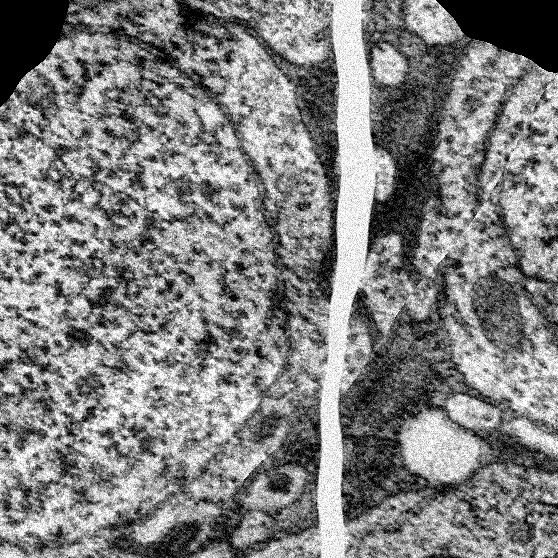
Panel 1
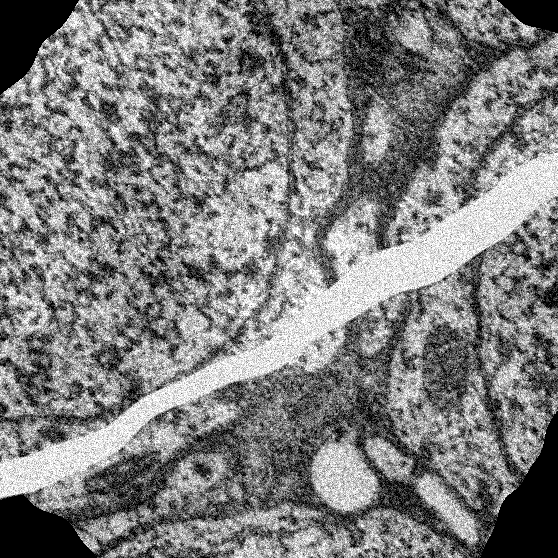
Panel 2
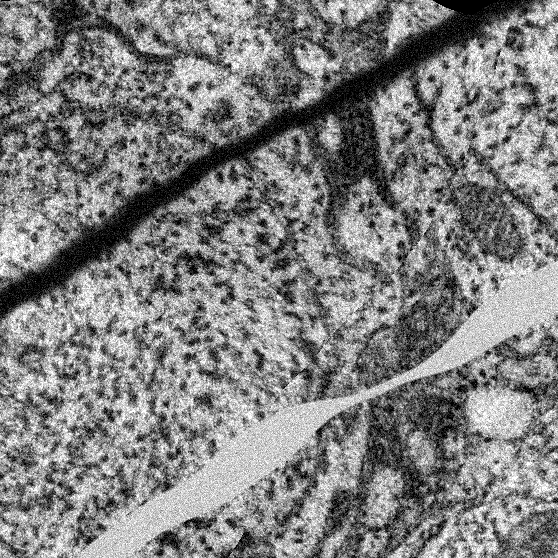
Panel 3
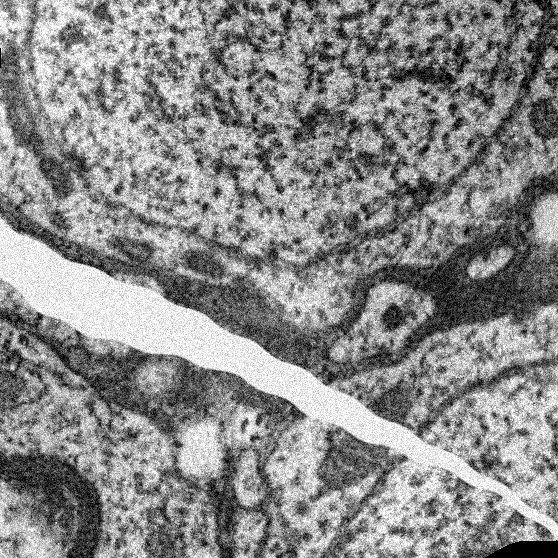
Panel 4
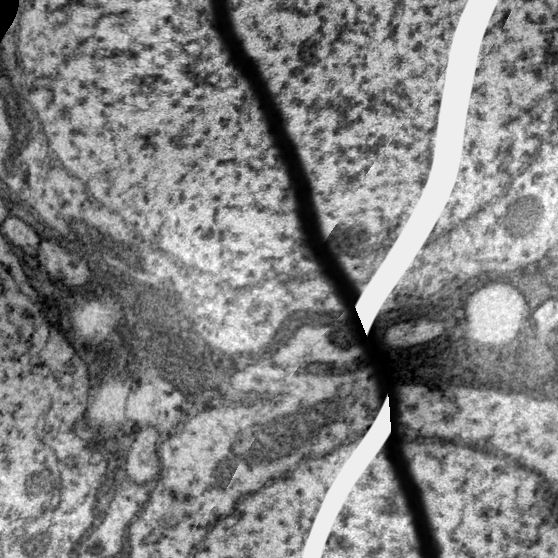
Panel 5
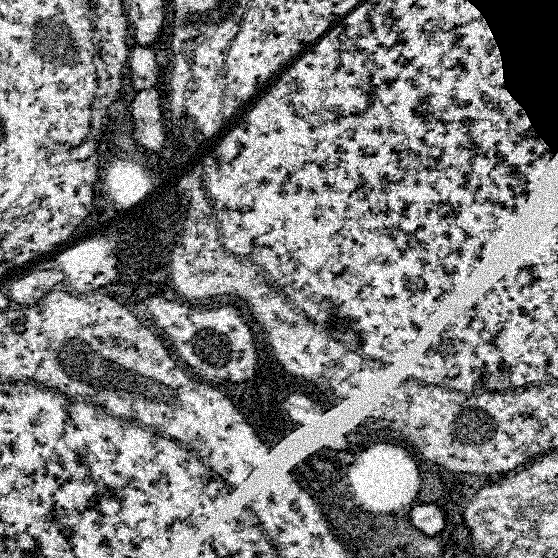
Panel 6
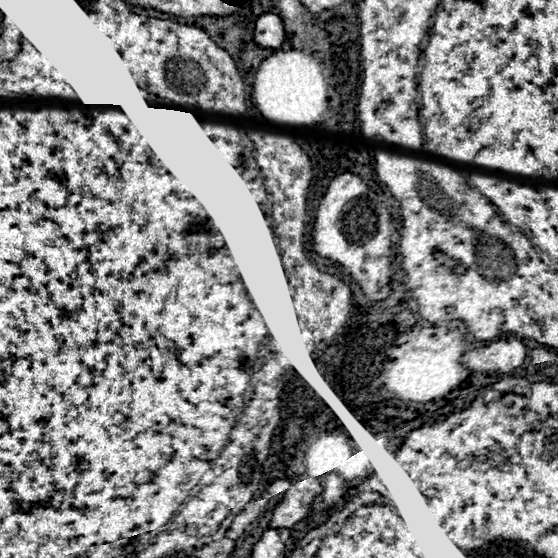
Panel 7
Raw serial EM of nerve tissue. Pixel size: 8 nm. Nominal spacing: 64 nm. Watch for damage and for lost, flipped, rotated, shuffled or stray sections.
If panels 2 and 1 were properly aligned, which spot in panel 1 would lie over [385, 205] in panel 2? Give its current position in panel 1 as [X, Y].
[405, 236]

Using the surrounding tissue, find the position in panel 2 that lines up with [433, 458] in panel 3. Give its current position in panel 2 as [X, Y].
[261, 477]

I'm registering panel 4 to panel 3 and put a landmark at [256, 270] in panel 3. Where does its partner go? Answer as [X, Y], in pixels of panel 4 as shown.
[337, 204]

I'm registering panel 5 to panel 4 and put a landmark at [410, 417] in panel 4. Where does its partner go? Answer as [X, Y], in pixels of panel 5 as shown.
[328, 433]

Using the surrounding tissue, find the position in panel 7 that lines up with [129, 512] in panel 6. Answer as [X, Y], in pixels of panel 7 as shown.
[526, 166]

